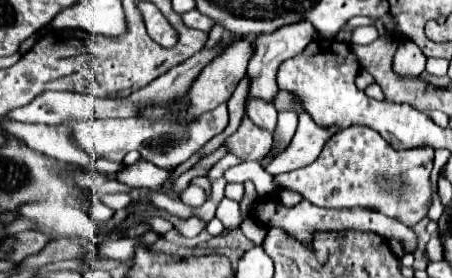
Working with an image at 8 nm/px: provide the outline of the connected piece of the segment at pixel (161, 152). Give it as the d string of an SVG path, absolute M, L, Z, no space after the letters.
M227 104L217 106L211 112L205 112L191 124L177 122L147 122L141 118L105 118L105 120L67 120L63 126L71 130L71 136L77 146L81 146L89 154L97 154L111 162L121 162L129 150L139 150L141 158L159 166L159 168L177 168L181 162L189 160L193 152L197 152L205 142L213 136L221 134L229 124Z

